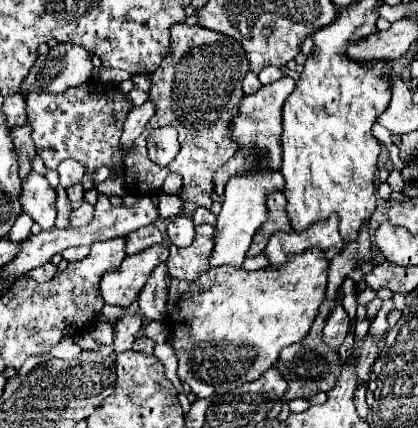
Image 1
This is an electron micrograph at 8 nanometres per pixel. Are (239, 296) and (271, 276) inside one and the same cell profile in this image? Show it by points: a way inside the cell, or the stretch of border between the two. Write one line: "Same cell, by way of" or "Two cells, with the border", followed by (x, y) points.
Same cell, by way of (257, 285)

